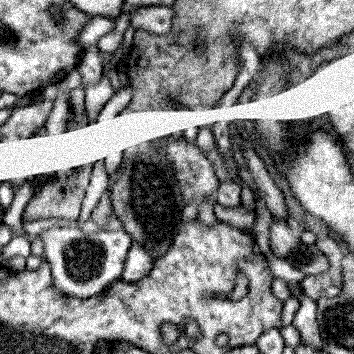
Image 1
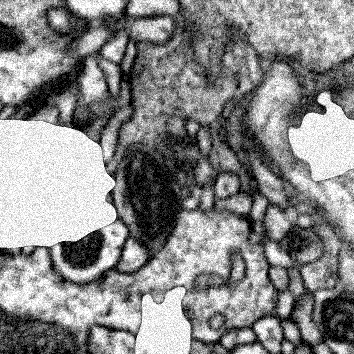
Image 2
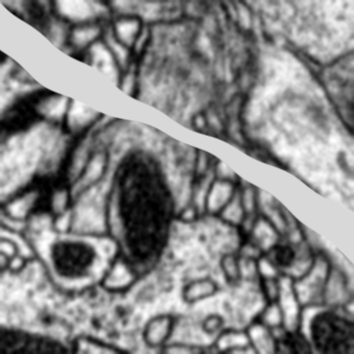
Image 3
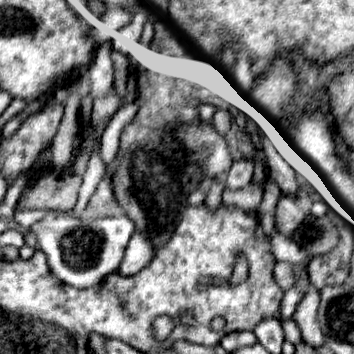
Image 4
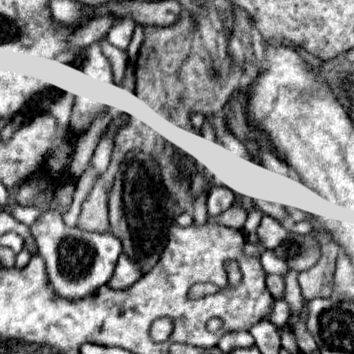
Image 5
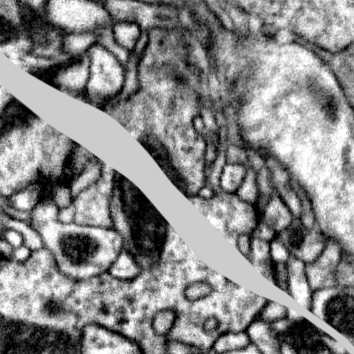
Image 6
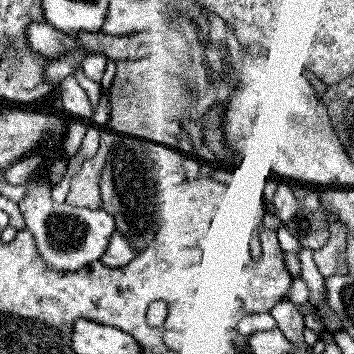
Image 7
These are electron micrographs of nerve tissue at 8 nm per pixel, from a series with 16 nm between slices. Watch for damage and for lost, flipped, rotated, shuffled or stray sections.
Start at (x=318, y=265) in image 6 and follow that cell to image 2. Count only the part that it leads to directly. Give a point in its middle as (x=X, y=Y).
(x=322, y=274)

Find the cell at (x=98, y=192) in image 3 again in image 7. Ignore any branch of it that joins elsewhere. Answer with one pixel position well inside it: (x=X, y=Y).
(x=84, y=192)

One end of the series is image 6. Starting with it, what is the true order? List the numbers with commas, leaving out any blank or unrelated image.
6, 3, 7, 5, 2, 4, 1

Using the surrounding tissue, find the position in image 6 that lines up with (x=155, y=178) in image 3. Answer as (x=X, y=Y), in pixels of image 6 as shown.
(x=168, y=161)

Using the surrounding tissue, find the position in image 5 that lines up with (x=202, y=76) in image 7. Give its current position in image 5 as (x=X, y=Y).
(x=226, y=64)

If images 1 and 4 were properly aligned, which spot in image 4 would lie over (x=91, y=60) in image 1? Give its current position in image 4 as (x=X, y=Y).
(x=104, y=61)

